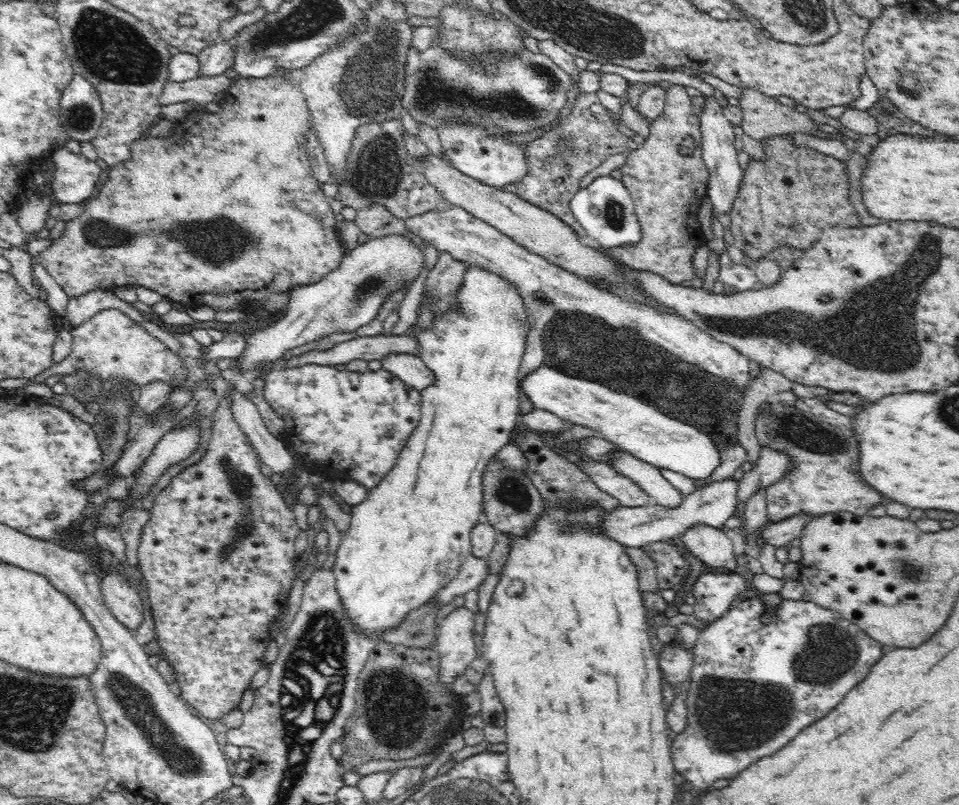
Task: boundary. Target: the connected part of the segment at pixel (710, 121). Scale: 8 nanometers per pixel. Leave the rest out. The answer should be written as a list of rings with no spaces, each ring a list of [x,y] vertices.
[[[708,100],[704,104],[704,110],[700,112],[700,132],[701,143],[699,144],[702,160],[704,166],[707,168],[707,184],[706,194],[708,200],[712,204],[712,212],[714,213],[728,213],[732,208],[732,200],[736,196],[736,188],[740,184],[740,176],[742,176],[742,166],[736,158],[738,151],[737,142],[735,138],[735,125],[725,116],[726,110],[722,110],[722,106],[716,100]]]

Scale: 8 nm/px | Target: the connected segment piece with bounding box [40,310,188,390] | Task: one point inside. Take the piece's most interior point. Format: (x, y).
(111, 346)

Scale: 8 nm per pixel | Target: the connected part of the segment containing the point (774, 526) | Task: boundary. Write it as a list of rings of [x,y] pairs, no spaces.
[[[802,513],[801,515],[792,515],[783,521],[775,523],[770,521],[765,527],[762,527],[762,538],[768,544],[774,545],[774,548],[782,545],[790,548],[790,545],[796,544],[809,517]]]

